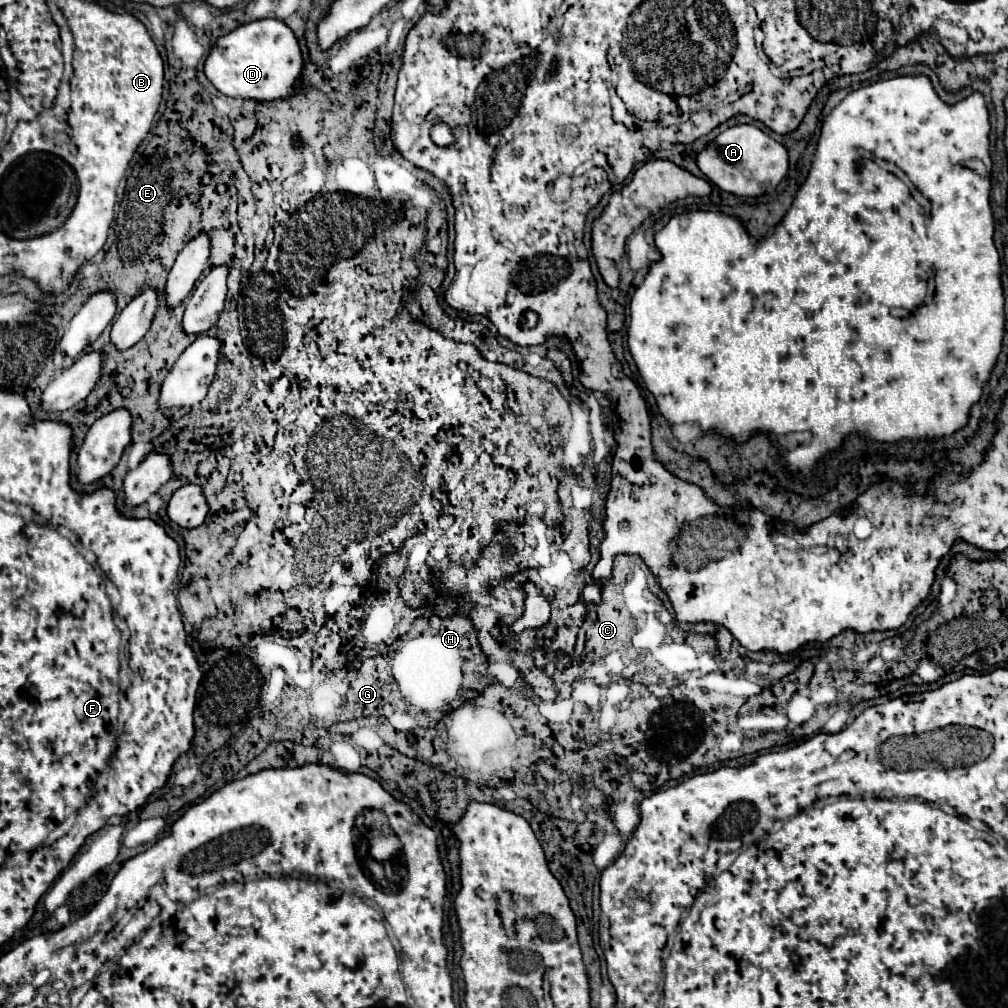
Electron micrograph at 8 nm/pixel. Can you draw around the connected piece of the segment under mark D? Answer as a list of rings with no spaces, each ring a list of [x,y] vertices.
[[[250,21],[216,39],[204,63],[204,73],[212,85],[228,97],[256,101],[288,97],[294,93],[294,81],[302,75],[302,53],[292,29],[282,21]]]

